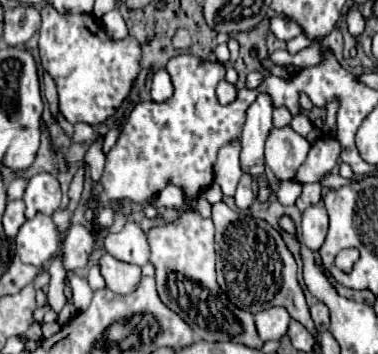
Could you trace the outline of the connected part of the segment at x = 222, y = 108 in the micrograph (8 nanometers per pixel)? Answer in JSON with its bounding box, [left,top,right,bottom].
[87,55,255,219]

